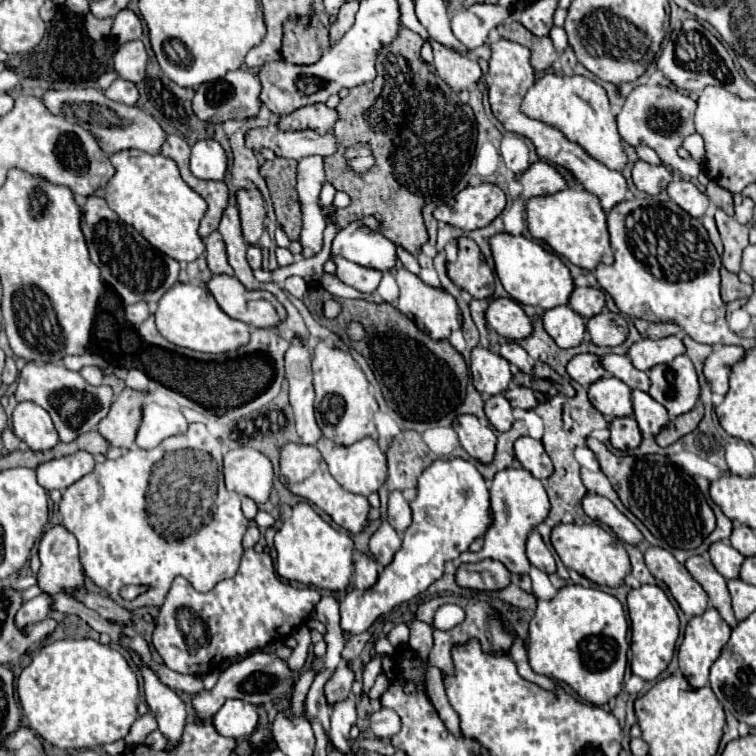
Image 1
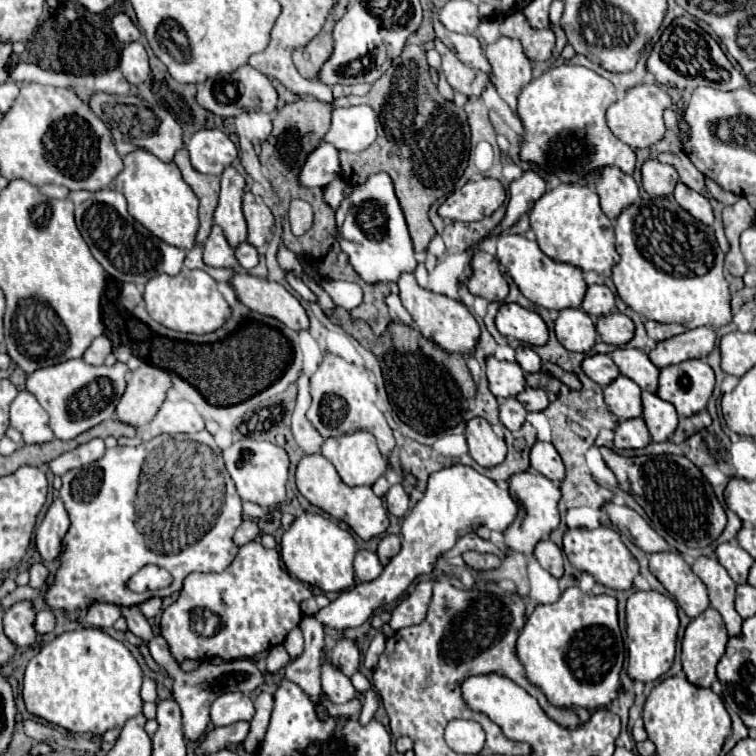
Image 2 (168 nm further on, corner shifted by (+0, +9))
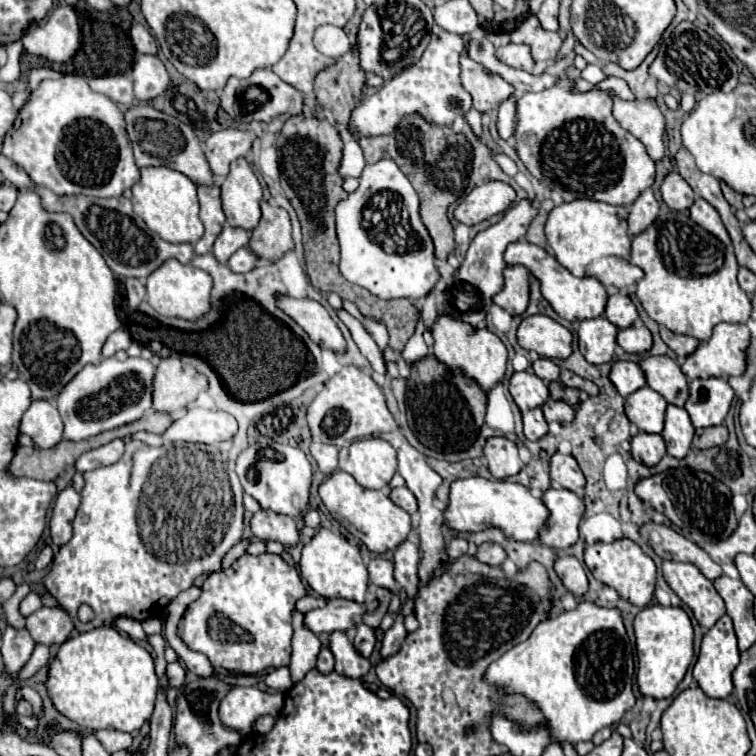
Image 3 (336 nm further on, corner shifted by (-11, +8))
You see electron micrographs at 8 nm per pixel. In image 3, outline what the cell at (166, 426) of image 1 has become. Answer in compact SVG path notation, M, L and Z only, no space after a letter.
M190 408L190 412L174 420L174 424L162 436L170 442L218 444L222 440L232 440L236 432L238 432L238 422L234 418L224 420L224 412Z

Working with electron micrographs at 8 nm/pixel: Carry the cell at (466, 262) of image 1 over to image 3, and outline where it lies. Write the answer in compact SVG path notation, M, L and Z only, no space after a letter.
M508 266L504 270L504 278L504 290L496 294L494 304L510 312L512 316L520 316L530 302L530 272L524 266Z

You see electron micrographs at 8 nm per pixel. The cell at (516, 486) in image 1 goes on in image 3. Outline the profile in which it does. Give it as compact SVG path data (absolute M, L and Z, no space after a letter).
M550 488L542 496L550 510L550 518L540 534L540 542L556 550L564 550L578 542L578 524L584 516L584 502L574 492Z

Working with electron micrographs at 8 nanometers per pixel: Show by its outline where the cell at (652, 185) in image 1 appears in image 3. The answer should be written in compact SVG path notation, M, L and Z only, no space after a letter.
M670 172L664 182L662 182L662 198L664 202L668 204L668 208L672 210L686 210L694 204L694 190L688 186L688 182L676 174L676 172Z

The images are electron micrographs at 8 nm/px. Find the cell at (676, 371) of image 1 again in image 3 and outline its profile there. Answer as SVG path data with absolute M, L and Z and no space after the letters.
M726 378L692 380L686 410L692 418L694 428L708 428L722 424L730 410L732 398L734 390L730 388Z

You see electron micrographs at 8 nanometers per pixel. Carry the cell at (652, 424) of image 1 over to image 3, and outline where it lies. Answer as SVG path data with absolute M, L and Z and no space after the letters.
M670 404L666 410L666 424L662 432L662 438L668 446L668 454L674 458L686 458L692 448L692 436L694 426L690 422L688 412Z

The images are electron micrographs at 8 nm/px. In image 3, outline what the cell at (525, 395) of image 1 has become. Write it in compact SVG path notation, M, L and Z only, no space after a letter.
M548 400L544 406L542 406L542 412L546 416L548 422L558 422L558 424L570 424L574 420L574 408L564 404L564 402L558 402L558 400Z

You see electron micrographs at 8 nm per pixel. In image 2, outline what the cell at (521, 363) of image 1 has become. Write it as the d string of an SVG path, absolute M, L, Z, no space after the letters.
M519 345L515 349L515 359L517 359L517 363L521 365L521 369L525 373L535 373L535 371L541 369L541 359L533 351L533 347L529 347L529 345Z

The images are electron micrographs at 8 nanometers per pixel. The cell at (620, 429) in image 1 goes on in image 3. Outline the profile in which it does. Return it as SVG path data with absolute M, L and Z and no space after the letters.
M640 432L632 438L632 458L636 462L642 462L644 466L656 466L662 456L666 454L666 444L660 434L646 434Z

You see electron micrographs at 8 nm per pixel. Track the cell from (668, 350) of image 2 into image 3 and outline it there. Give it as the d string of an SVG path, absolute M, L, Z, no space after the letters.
M718 324L714 328L714 334L708 342L700 344L698 350L694 354L690 354L684 364L682 370L690 380L696 378L728 378L728 376L740 376L746 370L746 350L750 346L750 330L746 328L746 324Z

